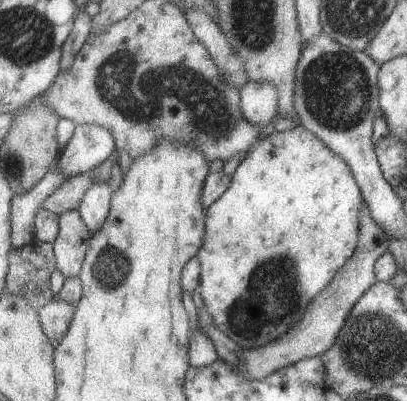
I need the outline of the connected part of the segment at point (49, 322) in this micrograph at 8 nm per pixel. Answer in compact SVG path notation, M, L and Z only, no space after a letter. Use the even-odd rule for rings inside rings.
M59 300L51 302L39 309L42 318L43 328L51 339L58 339L60 342L69 334L69 328L77 316L77 304L69 304Z

